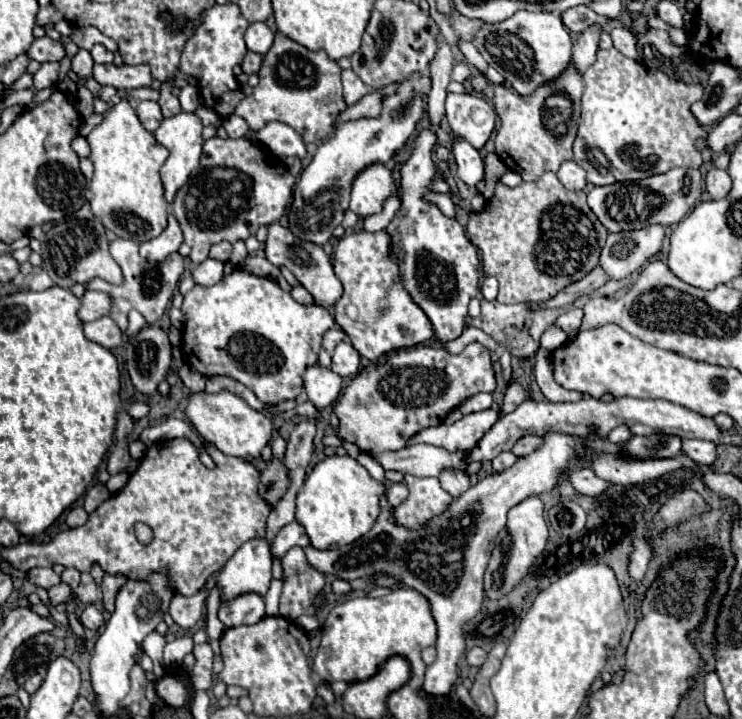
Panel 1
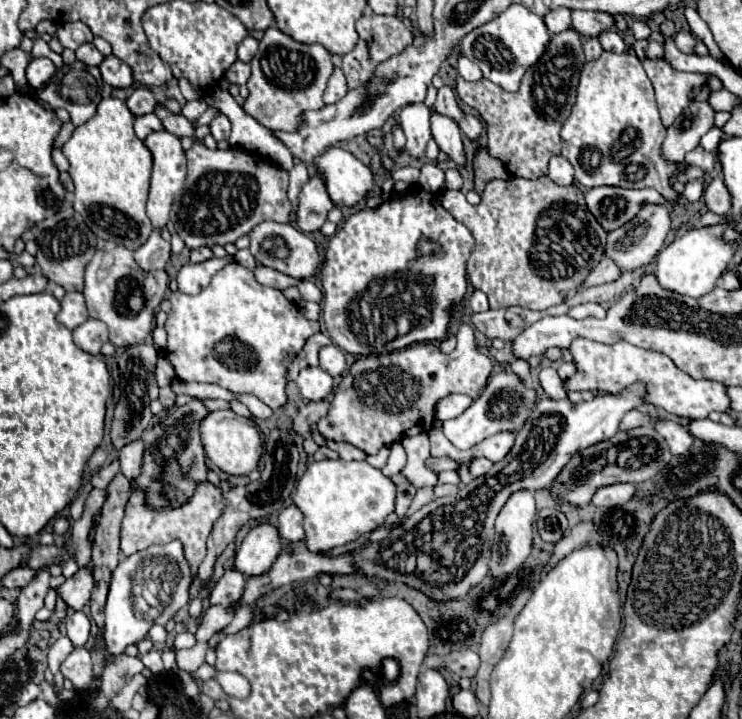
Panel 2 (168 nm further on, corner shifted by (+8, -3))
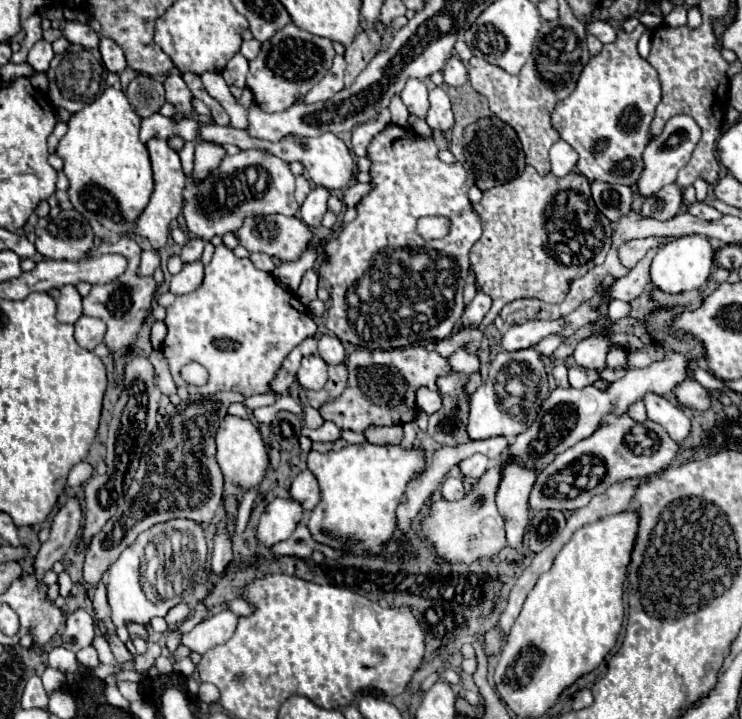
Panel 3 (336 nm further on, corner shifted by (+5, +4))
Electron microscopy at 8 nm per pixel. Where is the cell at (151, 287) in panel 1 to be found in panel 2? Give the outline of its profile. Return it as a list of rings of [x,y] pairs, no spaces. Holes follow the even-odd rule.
[[[109,243],[105,249],[95,251],[89,267],[85,267],[83,295],[89,317],[101,319],[109,327],[109,341],[115,347],[129,347],[133,343],[145,341],[145,337],[151,333],[155,309],[165,297],[167,287],[169,275],[165,271],[143,271],[135,263],[133,251],[115,243]]]

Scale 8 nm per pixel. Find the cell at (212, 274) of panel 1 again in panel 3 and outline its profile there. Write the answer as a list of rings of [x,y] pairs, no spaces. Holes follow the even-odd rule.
[[[200,260],[188,262],[176,276],[172,276],[170,292],[176,296],[188,294],[188,292],[196,290],[202,284],[202,280],[204,280],[204,264]]]

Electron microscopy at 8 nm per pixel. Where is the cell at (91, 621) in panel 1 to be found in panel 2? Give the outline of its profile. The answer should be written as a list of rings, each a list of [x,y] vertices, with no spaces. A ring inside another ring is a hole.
[[[75,611],[71,617],[67,617],[65,627],[67,627],[67,637],[75,647],[83,647],[87,643],[91,623],[83,611]]]

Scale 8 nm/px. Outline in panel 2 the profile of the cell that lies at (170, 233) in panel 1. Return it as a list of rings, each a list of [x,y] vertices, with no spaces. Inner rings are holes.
[[[153,231],[147,243],[135,251],[135,261],[143,271],[153,271],[163,269],[169,261],[169,255],[171,255],[169,243],[161,237],[159,231]]]

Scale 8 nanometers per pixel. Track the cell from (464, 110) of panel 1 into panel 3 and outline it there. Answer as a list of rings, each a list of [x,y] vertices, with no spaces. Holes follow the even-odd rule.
[[[452,56],[452,58],[446,62],[442,74],[444,74],[444,84],[448,84],[448,86],[462,86],[462,84],[466,82],[466,74],[468,74],[468,72],[466,72],[462,60],[458,60],[458,58]]]

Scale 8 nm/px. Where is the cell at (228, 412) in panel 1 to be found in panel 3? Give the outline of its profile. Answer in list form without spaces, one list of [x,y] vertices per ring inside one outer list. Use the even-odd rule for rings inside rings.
[[[226,414],[220,420],[220,426],[216,430],[216,446],[218,446],[218,464],[222,468],[222,474],[240,488],[252,488],[258,486],[266,474],[268,466],[268,452],[264,446],[264,440],[260,436],[258,426],[254,426],[248,418],[238,418],[232,414]]]

